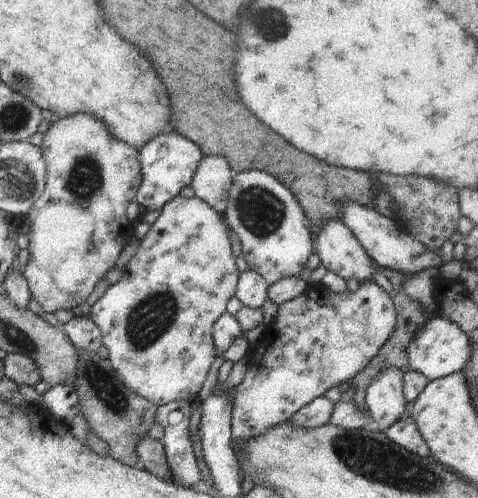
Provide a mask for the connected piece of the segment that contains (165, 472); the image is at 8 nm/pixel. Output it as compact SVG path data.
M144 436L138 444L140 467L147 469L156 477L166 481L173 481L173 475L166 457L165 445L161 440Z

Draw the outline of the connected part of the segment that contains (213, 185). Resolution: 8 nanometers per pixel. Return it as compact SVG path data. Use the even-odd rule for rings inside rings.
M204 155L192 180L195 196L218 213L226 210L225 202L229 202L227 190L230 190L231 178L234 178L227 163L222 156Z

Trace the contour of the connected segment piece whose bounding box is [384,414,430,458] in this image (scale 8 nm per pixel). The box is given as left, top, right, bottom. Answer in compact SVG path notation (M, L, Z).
M406 414L397 419L389 428L386 428L384 434L391 442L418 457L427 458L430 455L430 450L419 436L413 419Z

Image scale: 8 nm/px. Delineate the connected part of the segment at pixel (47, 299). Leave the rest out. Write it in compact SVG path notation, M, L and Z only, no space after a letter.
M87 113L54 118L44 133L41 147L47 165L46 187L26 217L28 244L25 248L29 259L22 273L30 286L32 299L46 312L54 313L73 310L87 302L97 282L103 280L121 258L125 244L136 236L135 221L127 218L127 206L136 202L143 180L142 160L139 149L113 137L104 121Z

